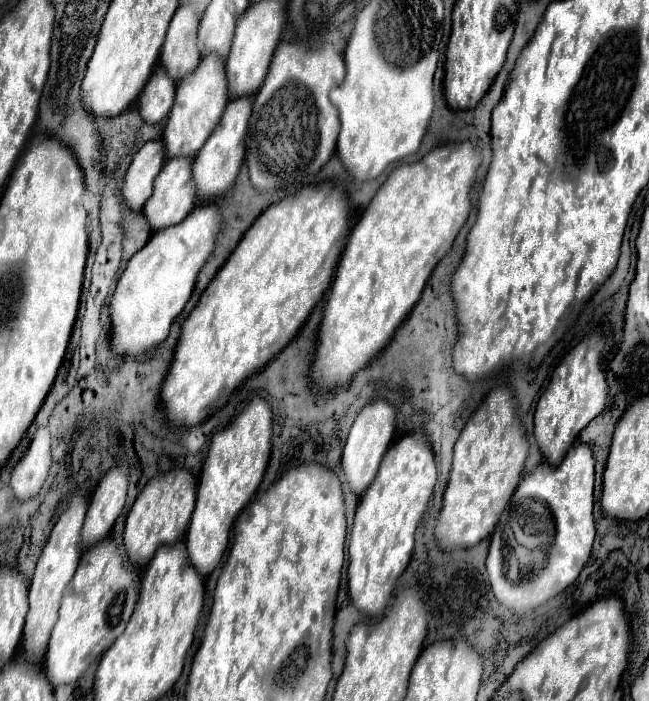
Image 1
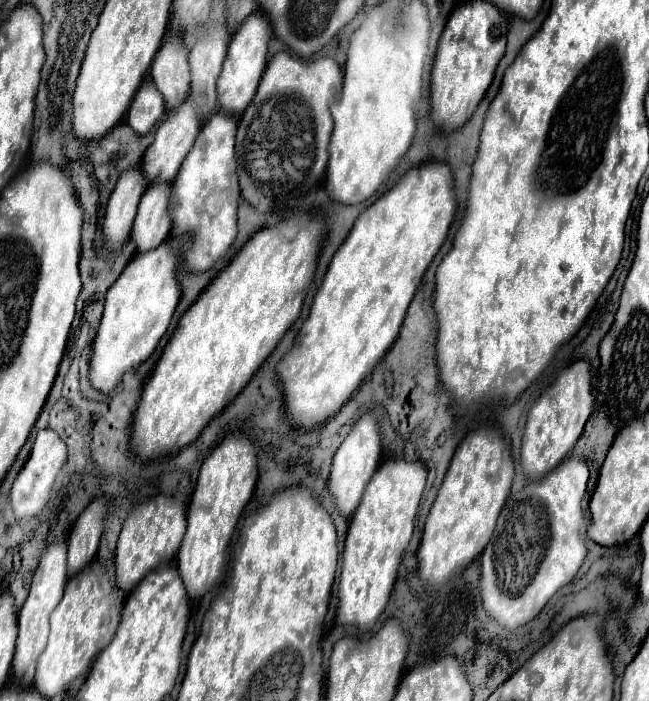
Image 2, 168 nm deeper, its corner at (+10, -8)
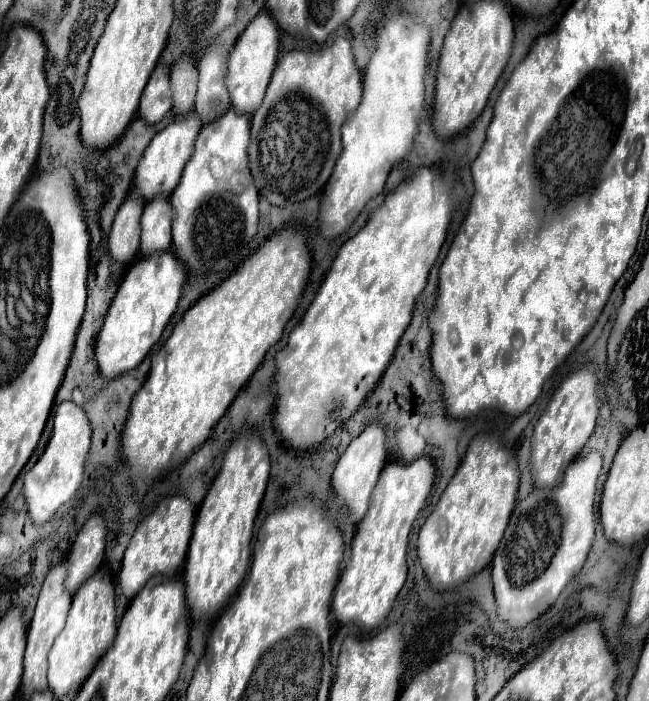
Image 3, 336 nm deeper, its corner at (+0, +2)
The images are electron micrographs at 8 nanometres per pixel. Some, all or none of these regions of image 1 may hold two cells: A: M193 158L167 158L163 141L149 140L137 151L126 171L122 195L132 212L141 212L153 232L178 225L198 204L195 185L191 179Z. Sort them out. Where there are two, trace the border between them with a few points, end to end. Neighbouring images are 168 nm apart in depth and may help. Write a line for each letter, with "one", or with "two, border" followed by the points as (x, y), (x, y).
A: two, border (167, 158), (153, 180), (151, 195), (145, 201), (141, 211)

